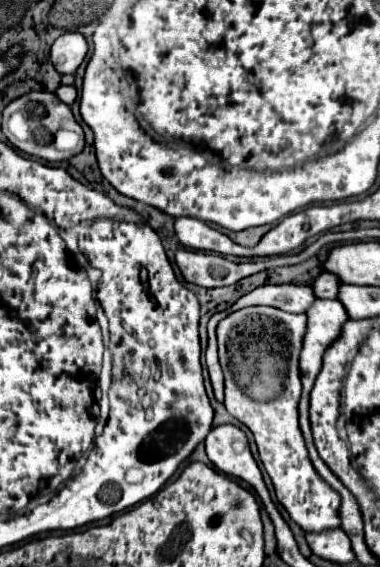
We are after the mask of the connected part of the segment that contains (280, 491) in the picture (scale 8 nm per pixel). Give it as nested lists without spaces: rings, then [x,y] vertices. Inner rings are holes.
[[[244,307],[232,315],[228,315],[226,319],[222,319],[218,323],[218,347],[220,347],[220,365],[224,369],[224,383],[226,383],[226,409],[232,417],[236,417],[242,425],[246,425],[252,435],[254,441],[258,445],[258,455],[260,461],[266,469],[266,473],[272,479],[274,491],[278,501],[284,505],[284,509],[288,511],[290,519],[294,523],[298,523],[304,531],[322,531],[322,529],[330,529],[330,527],[340,527],[340,517],[338,517],[338,505],[340,505],[340,495],[336,491],[332,491],[328,487],[328,483],[322,481],[322,477],[316,473],[316,469],[312,467],[310,459],[308,459],[308,451],[298,427],[298,401],[300,401],[300,369],[298,369],[298,355],[302,349],[302,339],[306,333],[306,315],[294,315],[294,313],[286,313],[280,311],[276,307]],[[226,345],[238,345],[238,365],[240,361],[244,361],[244,349],[262,349],[266,351],[266,361],[272,361],[272,375],[270,375],[270,383],[266,383],[266,391],[262,397],[252,397],[248,393],[246,387],[242,387],[242,383],[236,385],[236,381],[230,375],[230,367],[228,367],[228,353],[226,353]]]

